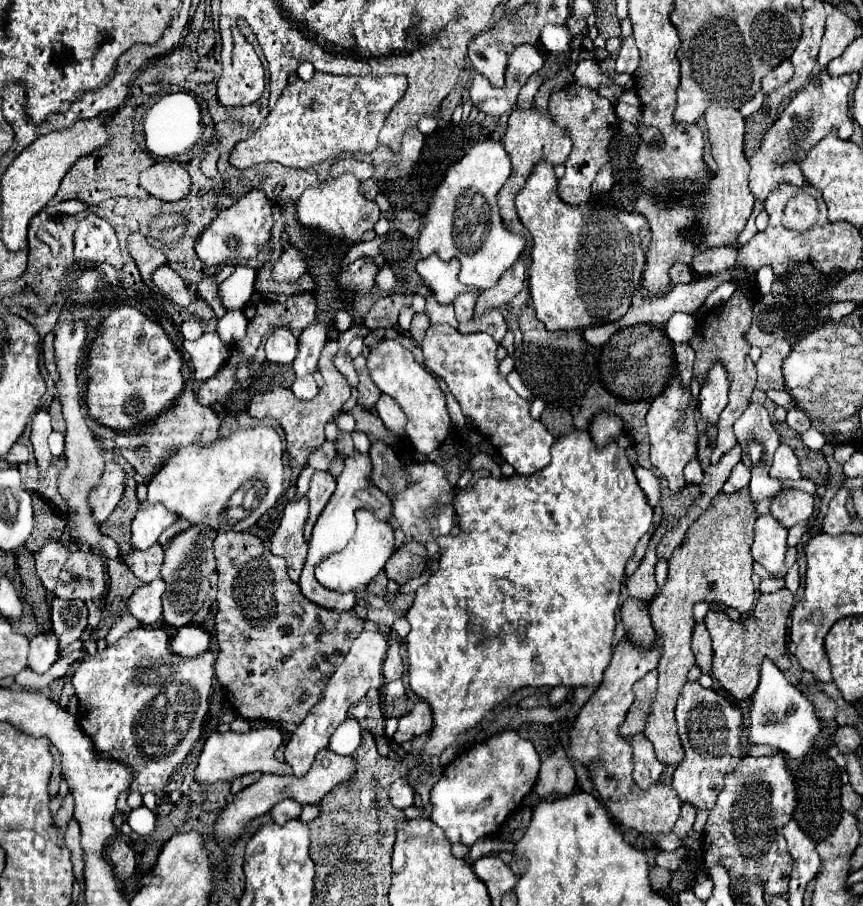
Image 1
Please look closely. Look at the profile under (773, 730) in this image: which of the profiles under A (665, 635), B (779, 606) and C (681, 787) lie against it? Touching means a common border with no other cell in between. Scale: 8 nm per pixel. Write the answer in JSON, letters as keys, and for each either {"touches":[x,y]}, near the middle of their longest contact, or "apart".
{"A":"apart","B":{"touches":[758,672]},"C":{"touches":[744,733]}}

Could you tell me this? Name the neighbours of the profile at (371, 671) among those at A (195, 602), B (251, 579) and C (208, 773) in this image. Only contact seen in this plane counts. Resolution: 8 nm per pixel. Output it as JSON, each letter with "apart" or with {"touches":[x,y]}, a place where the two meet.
{"A":"apart","B":{"touches":[320,696]},"C":{"touches":[289,766]}}

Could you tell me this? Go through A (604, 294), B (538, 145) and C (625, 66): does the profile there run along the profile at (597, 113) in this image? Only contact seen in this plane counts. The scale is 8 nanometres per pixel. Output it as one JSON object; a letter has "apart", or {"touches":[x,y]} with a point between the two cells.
{"A":{"touches":[564,200]},"B":{"touches":[564,131]},"C":"apart"}

